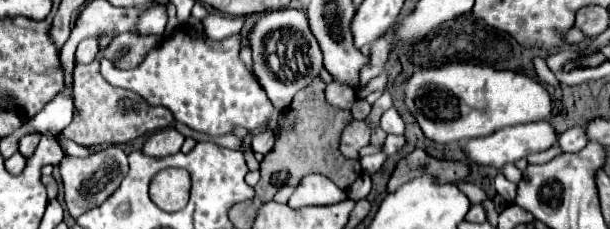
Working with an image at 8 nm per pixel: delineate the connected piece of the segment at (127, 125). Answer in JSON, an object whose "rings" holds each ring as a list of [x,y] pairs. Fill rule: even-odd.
{"rings":[[[99,59],[95,63],[77,64],[74,68],[74,102],[73,123],[61,133],[67,139],[83,147],[91,145],[115,145],[127,143],[149,131],[159,131],[171,125],[173,115],[165,107],[147,105],[137,93],[117,89],[109,85],[99,73]]]}

